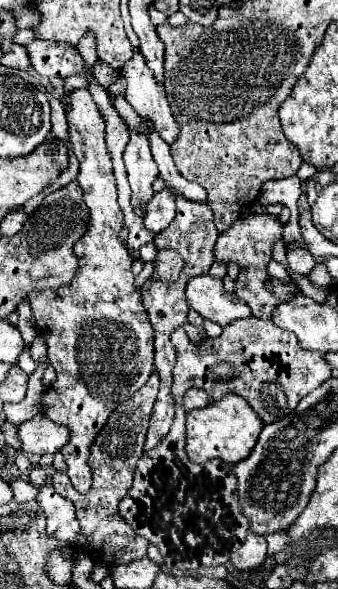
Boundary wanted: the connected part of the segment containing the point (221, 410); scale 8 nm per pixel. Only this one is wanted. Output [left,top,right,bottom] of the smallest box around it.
[185,394,263,466]

